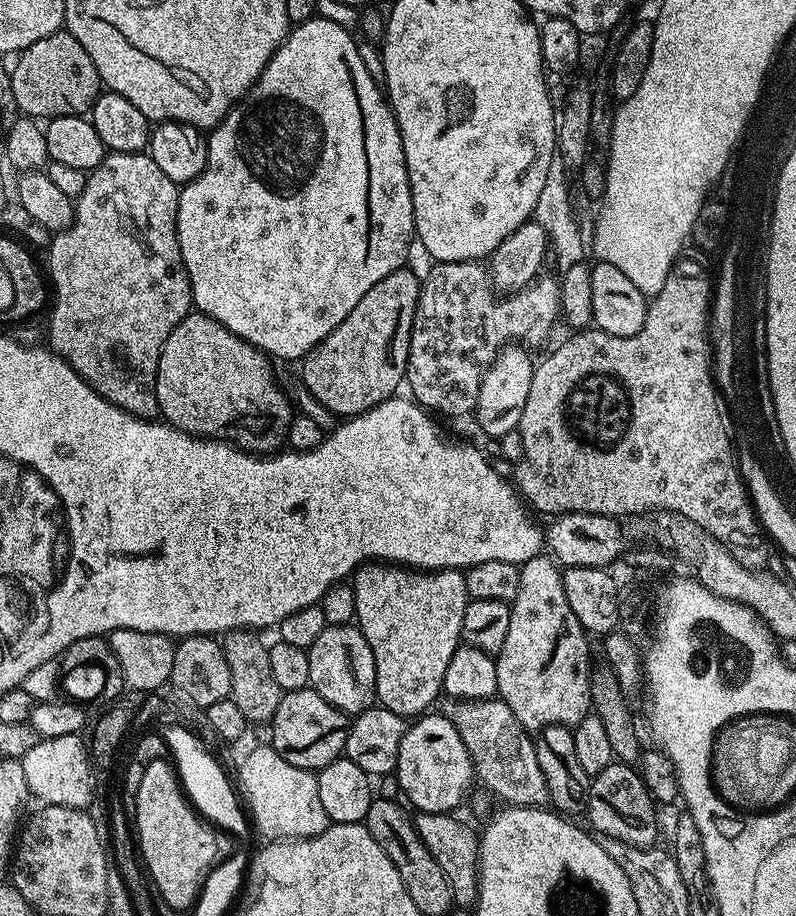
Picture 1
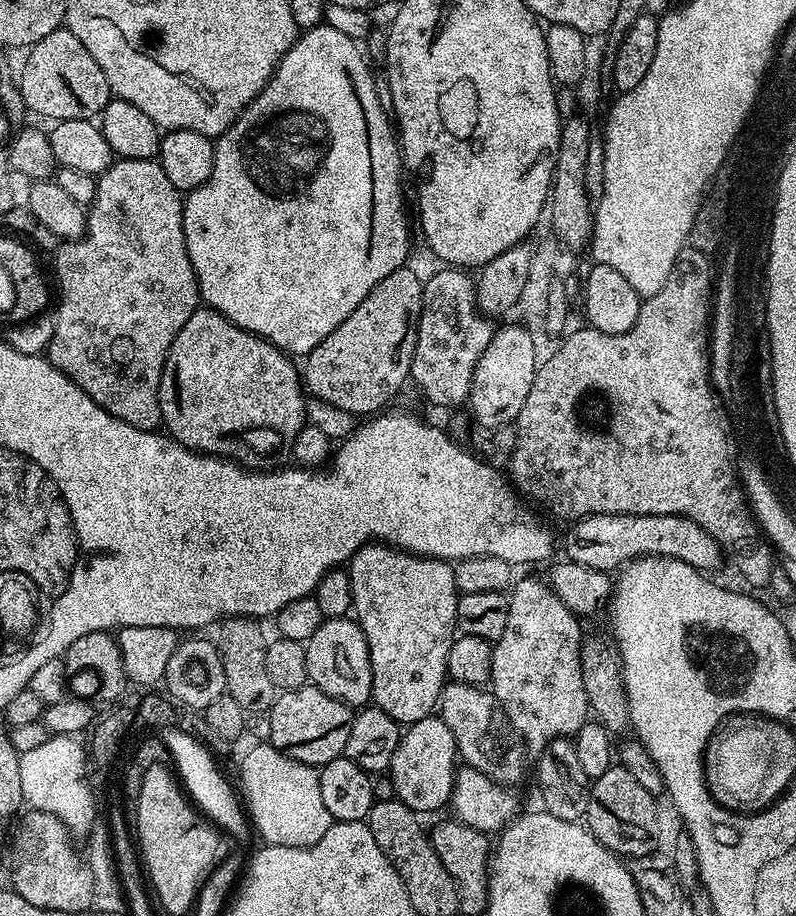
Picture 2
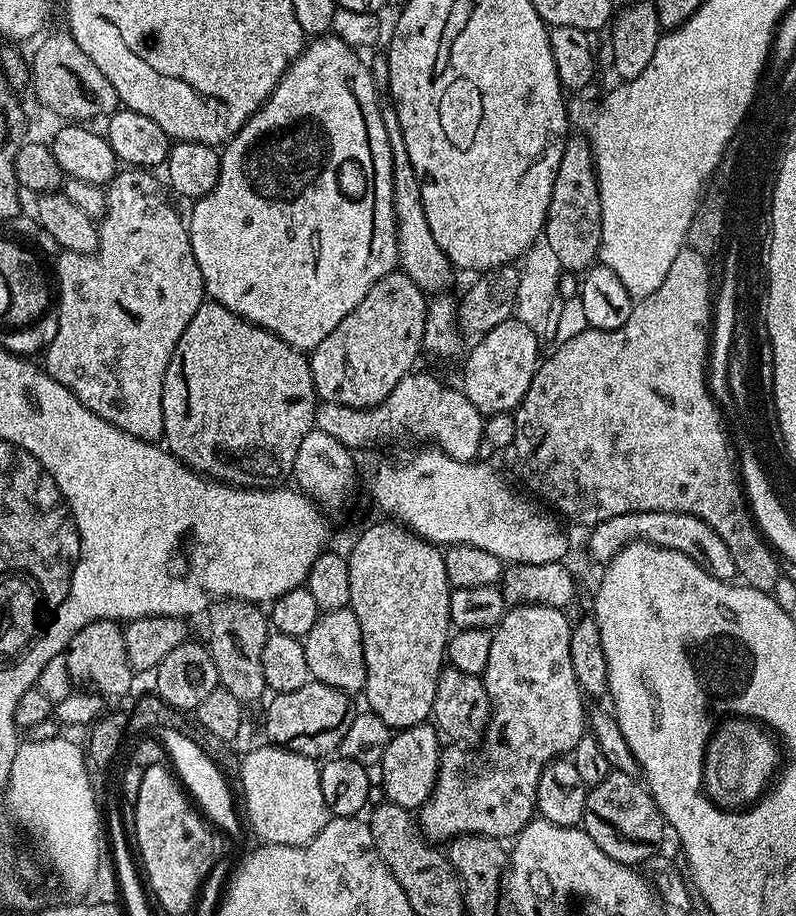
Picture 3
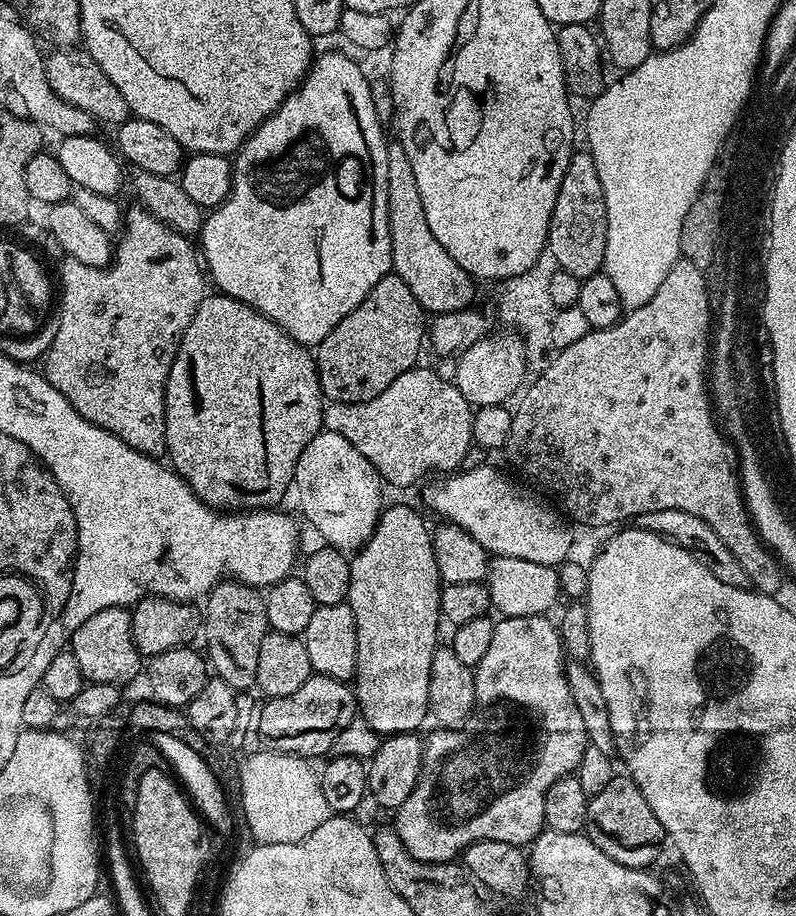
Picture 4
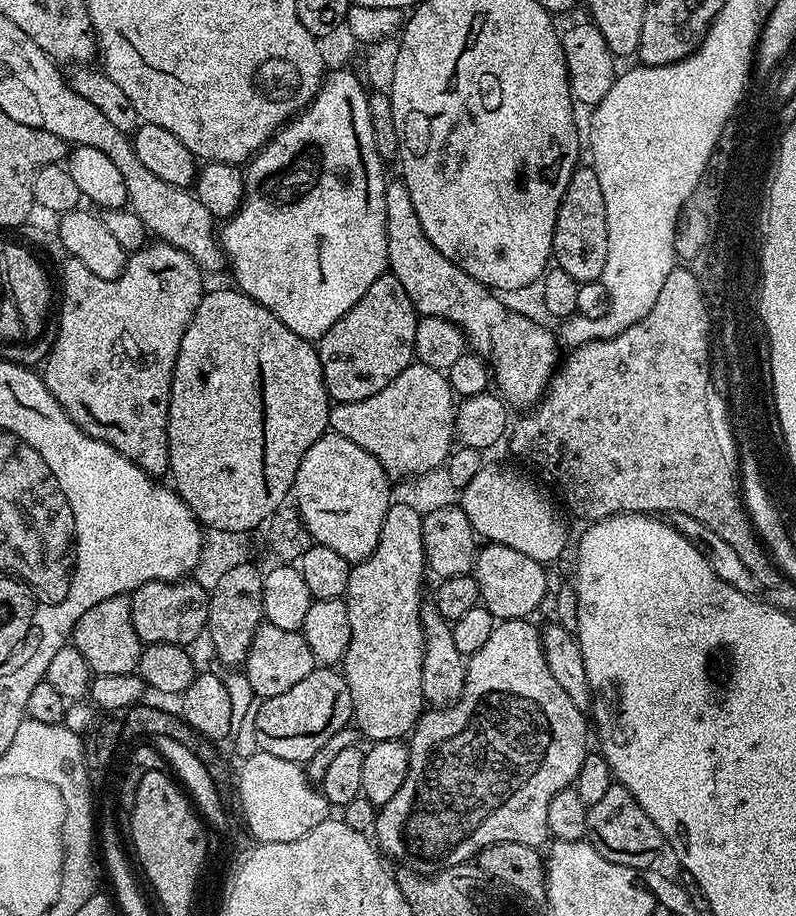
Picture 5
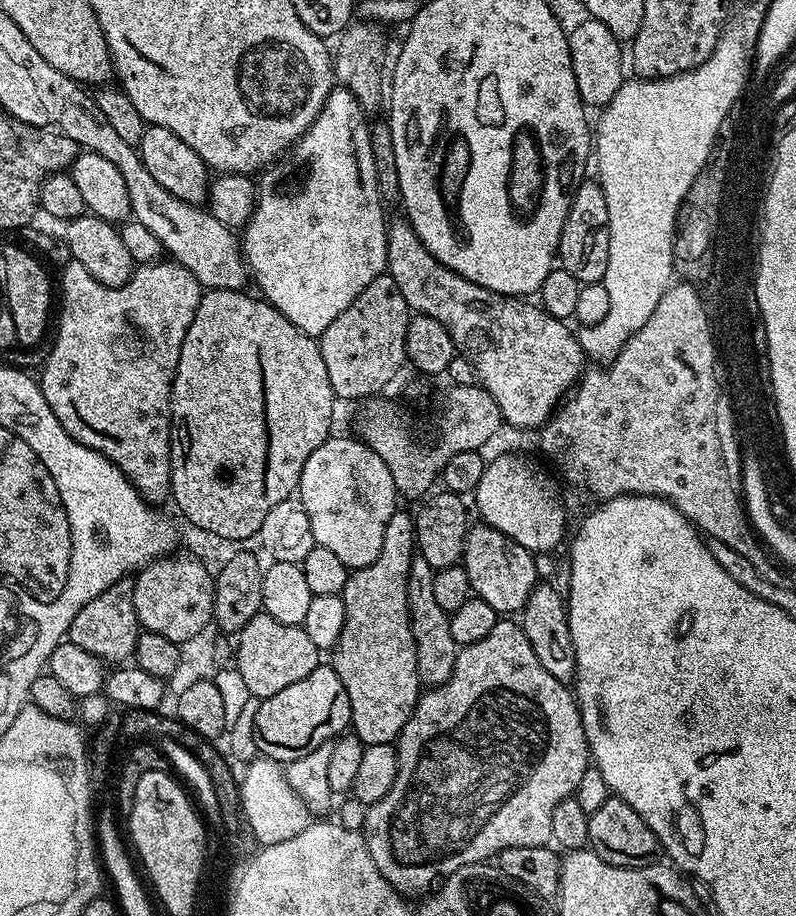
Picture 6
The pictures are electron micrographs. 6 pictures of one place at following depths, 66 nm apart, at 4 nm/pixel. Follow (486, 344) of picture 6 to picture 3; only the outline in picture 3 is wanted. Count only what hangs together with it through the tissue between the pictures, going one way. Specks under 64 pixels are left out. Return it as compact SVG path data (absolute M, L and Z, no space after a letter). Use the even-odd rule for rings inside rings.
M391 95L380 96L380 113L382 114L382 122L386 126L386 138L390 142L390 150L392 151L392 205L396 215L396 237L398 238L398 254L400 255L399 271L405 272L425 294L447 293L448 287L452 284L454 268L446 258L442 246L438 246L438 242L434 242L434 234L430 234L430 222L426 222L426 210L422 206L422 186L418 174L410 162L410 154L406 154L406 138L402 138L402 126L398 122L398 110L392 102Z

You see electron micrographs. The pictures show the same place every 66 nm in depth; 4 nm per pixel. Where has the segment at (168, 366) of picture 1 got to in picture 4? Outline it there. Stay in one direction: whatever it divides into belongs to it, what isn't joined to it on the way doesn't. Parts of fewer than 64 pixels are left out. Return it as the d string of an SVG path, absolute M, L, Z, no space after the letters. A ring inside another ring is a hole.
M223 294L205 295L204 300L194 310L194 318L190 318L190 326L186 326L186 334L182 334L182 342L178 346L178 354L170 366L170 374L166 382L166 449L167 459L172 471L177 472L192 488L193 494L204 504L217 510L255 510L258 508L275 509L276 504L284 496L284 491L293 487L296 478L298 458L302 458L302 450L315 436L322 431L323 414L326 401L320 390L320 379L316 373L316 362L313 353L305 345L299 344L290 334L286 334L270 318L266 318L258 310L254 310L246 302L235 300Z

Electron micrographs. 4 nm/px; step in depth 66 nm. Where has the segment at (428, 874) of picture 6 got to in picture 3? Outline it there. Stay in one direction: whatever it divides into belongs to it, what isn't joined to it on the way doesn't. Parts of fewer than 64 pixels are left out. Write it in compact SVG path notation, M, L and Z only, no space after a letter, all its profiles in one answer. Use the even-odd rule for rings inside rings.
M518 604L509 607L502 619L500 619L500 623L496 625L492 632L492 641L490 642L490 658L486 662L486 670L482 677L484 689L488 695L489 705L494 706L490 712L486 735L482 740L484 749L481 752L475 752L472 749L475 747L472 746L448 746L452 748L445 747L441 751L440 765L438 766L438 774L436 775L436 785L430 794L430 798L418 809L418 827L429 841L440 842L436 840L441 840L441 842L447 842L454 839L455 836L463 836L465 834L515 838L537 815L536 787L538 786L538 778L542 774L544 767L550 761L571 753L572 749L578 746L581 738L586 735L586 707L584 708L586 696L580 689L578 678L575 677L573 663L570 658L570 640L573 621L571 619L567 620L564 615L565 613L561 609L551 608L545 604Z

